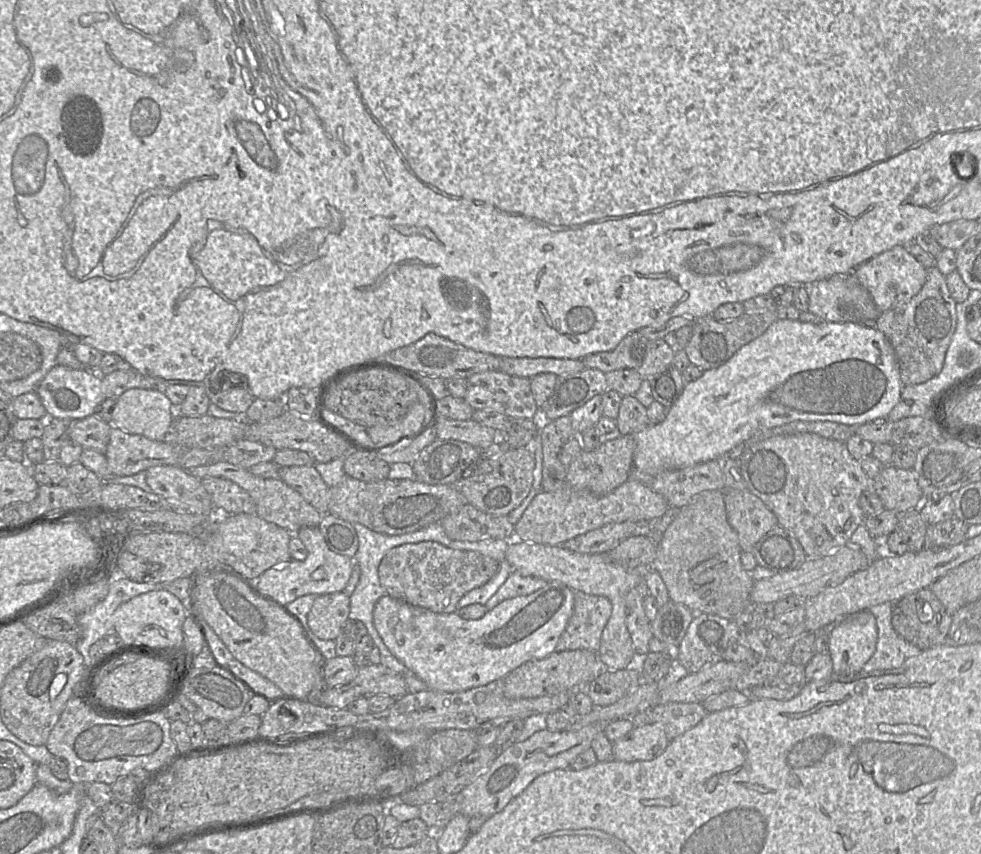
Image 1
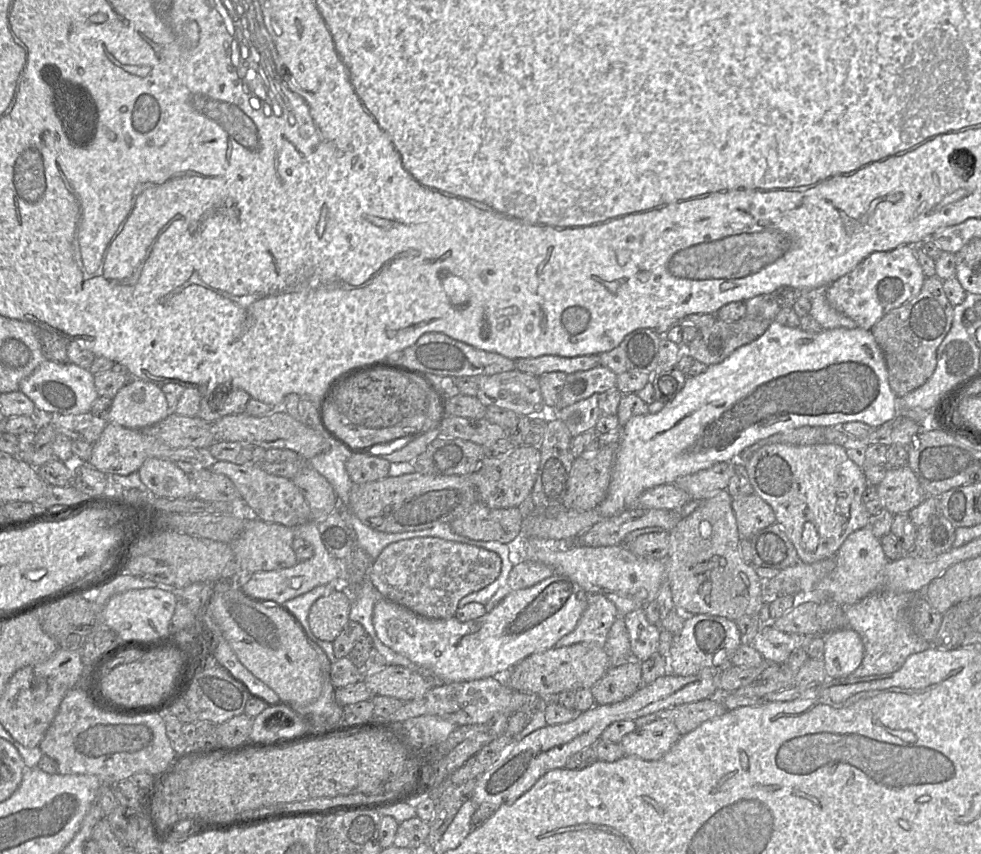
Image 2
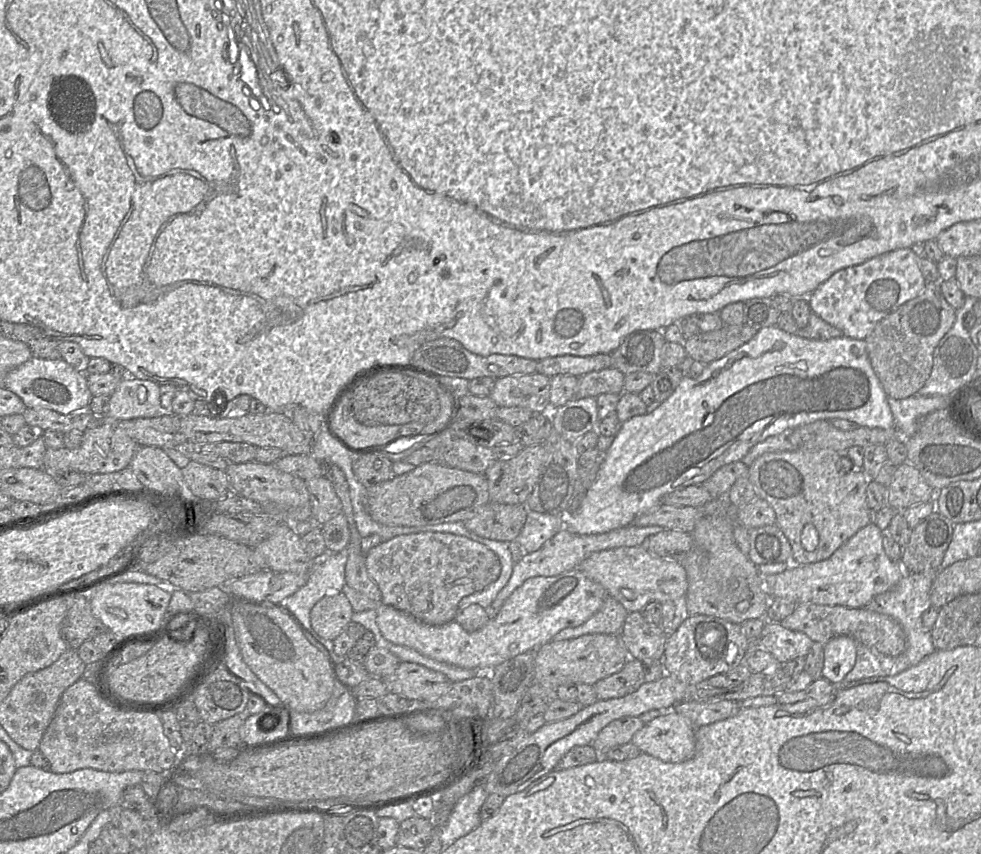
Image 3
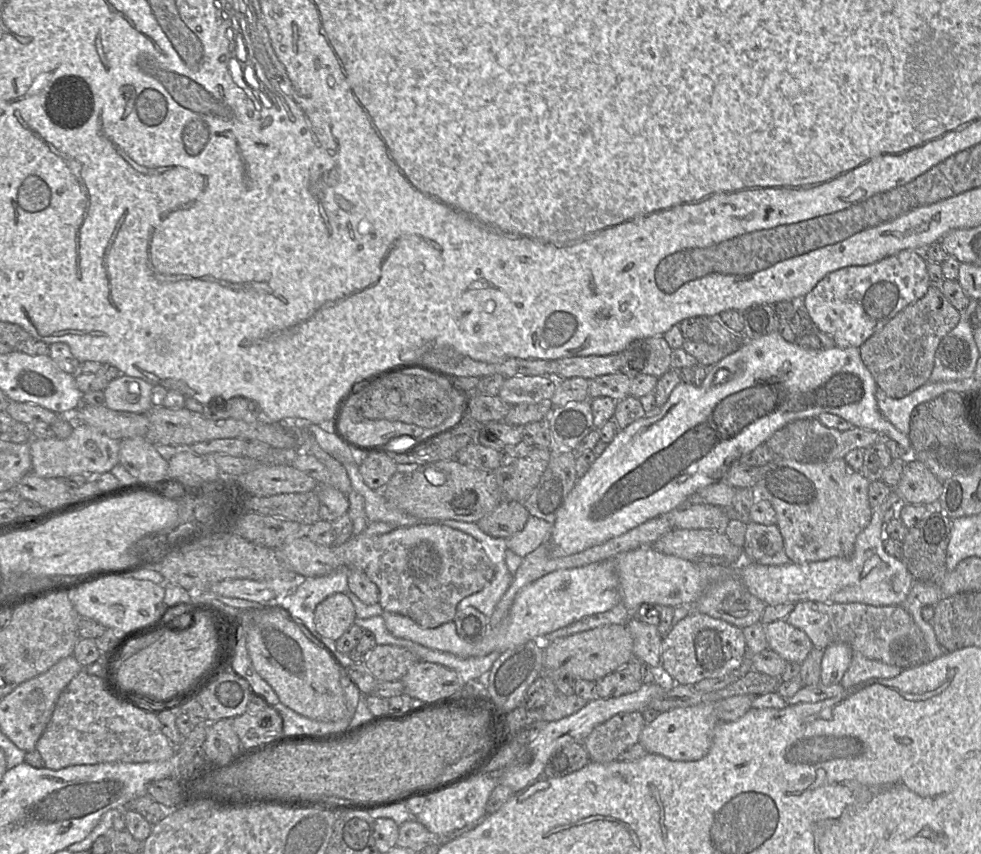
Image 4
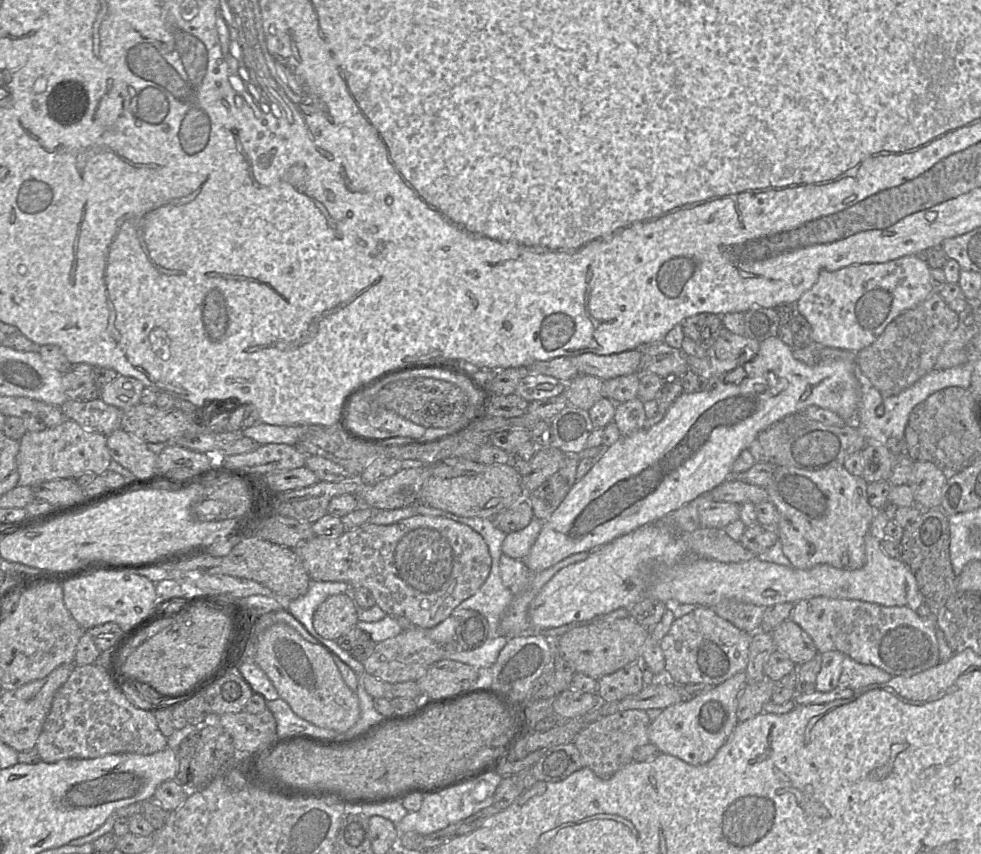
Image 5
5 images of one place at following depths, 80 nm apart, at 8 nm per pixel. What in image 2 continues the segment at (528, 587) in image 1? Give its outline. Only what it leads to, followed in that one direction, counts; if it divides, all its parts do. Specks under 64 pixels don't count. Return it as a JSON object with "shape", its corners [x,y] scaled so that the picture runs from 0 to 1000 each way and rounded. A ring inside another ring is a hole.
{"shape":[[[527,655],[516,681],[494,707],[495,717],[502,715],[523,692],[541,687],[566,672],[566,667],[556,660]]]}

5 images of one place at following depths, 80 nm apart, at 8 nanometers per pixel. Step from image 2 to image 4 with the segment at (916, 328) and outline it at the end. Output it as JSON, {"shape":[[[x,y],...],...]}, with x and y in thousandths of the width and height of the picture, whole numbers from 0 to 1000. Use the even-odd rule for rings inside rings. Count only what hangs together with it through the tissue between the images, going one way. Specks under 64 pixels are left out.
{"shape":[[[948,334],[940,349],[915,365],[896,389],[877,405],[879,424],[894,453],[905,465],[917,467],[944,450],[959,398],[975,383],[978,375],[978,364],[965,351],[959,336]]]}

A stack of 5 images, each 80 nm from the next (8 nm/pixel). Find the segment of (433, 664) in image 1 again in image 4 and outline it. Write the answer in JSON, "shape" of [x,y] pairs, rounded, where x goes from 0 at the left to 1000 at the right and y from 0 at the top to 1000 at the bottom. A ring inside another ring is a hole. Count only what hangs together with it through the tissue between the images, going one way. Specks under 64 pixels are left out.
{"shape":[[[618,655],[593,664],[568,667],[534,686],[527,694],[511,731],[505,735],[498,735],[497,731],[494,745],[484,753],[475,752],[467,745],[463,726],[445,735],[430,735],[409,719],[391,715],[388,721],[394,738],[405,747],[469,769],[489,769],[499,765],[512,765],[540,749],[551,751],[556,744],[599,721],[618,717],[632,704],[631,679],[626,657]]]}

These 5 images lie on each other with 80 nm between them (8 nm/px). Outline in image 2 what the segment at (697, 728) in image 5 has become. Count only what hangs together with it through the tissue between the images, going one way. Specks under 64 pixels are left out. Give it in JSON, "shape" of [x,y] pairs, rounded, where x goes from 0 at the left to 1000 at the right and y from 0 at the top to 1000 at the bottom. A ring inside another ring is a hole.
{"shape":[[[670,841],[638,859],[632,872],[639,885],[671,890],[683,878],[693,862],[690,851],[684,844]]]}

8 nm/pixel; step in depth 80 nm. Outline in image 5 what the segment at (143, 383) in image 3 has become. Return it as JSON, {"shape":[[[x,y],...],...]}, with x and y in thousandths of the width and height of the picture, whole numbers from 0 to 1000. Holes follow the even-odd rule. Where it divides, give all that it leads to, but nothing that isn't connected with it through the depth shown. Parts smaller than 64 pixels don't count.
{"shape":[[[120,439],[118,444],[103,454],[102,466],[122,480],[143,473],[147,450],[139,443]]]}

